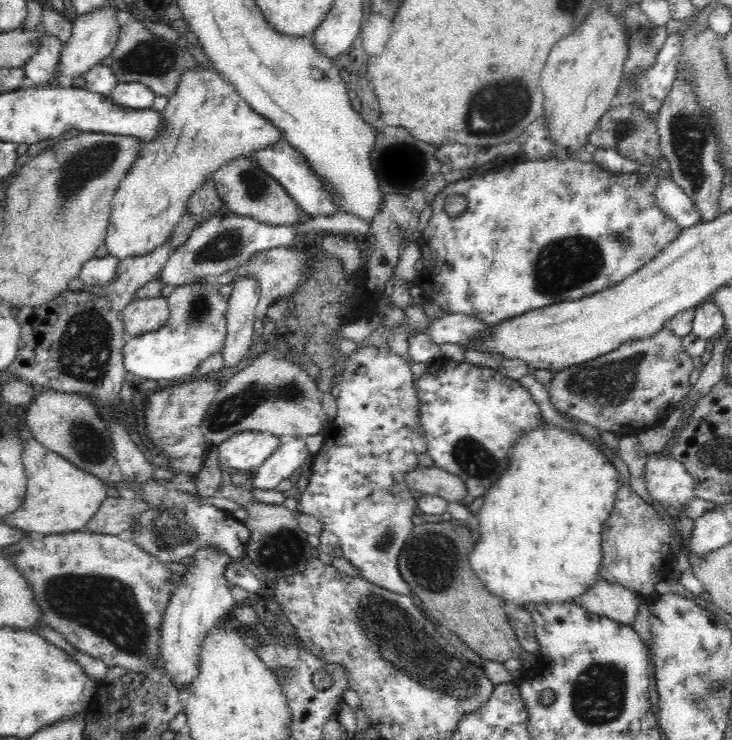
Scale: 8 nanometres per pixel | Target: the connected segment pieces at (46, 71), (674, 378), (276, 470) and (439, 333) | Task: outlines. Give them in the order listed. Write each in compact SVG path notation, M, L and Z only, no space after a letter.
M46 33L39 39L38 51L22 67L25 77L39 87L47 86L57 76L62 42L54 34Z
M664 328L649 339L633 340L582 364L558 368L552 372L549 388L546 389L549 401L562 416L577 424L590 424L599 432L613 432L623 437L637 435L661 425L689 395L692 369L692 358L685 351L682 339L674 335L670 328Z
M302 437L283 439L281 445L256 470L252 487L272 490L286 478L293 479L293 474L309 456L309 448Z
M447 314L444 318L430 320L432 324L423 331L438 345L472 340L490 328L485 322L464 314Z

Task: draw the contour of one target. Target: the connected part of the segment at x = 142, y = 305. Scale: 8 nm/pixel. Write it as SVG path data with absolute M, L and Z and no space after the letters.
M166 297L136 299L127 305L122 320L128 338L159 331L170 318Z

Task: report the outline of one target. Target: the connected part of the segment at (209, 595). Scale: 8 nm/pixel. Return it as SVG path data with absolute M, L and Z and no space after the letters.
M202 548L194 556L194 566L188 566L184 580L176 585L173 595L161 622L159 655L161 664L174 684L174 688L180 692L187 692L187 688L197 678L199 666L202 661L202 646L204 639L209 636L217 622L229 616L228 612L236 601L230 594L229 583L225 580L226 564L230 557L214 548Z

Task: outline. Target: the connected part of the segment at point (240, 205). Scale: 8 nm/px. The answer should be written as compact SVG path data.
M240 157L231 160L213 176L213 183L218 197L229 210L238 216L252 217L261 223L269 225L295 225L305 218L294 199L285 188L266 171L260 169L251 157Z

